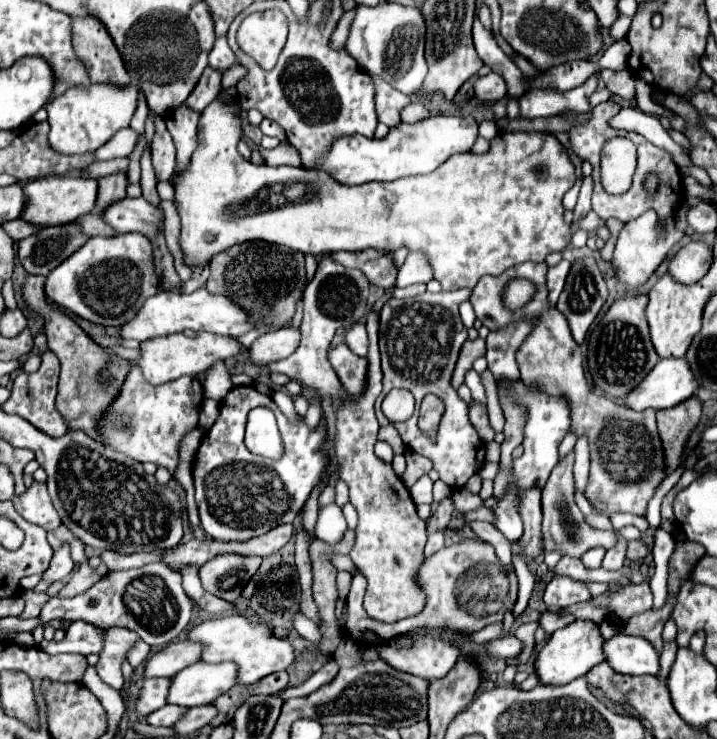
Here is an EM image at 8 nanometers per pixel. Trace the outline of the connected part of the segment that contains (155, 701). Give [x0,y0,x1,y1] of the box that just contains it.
[135,678,169,718]

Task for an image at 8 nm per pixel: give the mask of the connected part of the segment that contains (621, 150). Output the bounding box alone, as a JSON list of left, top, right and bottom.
[601,138,637,194]

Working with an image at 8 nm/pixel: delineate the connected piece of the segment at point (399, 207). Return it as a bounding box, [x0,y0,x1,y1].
[173,100,575,290]

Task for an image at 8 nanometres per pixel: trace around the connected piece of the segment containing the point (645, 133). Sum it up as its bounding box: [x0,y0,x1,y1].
[611,106,691,168]

